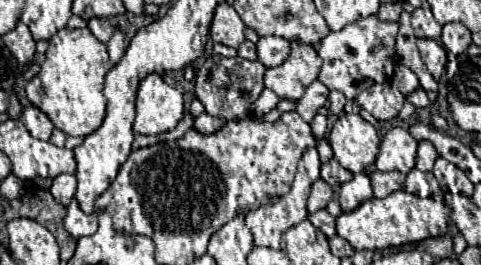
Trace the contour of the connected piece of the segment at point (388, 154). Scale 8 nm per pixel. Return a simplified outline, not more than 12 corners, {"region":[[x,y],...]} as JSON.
{"region":[[392,128],[380,144],[376,168],[408,174],[418,142],[406,128]]}

